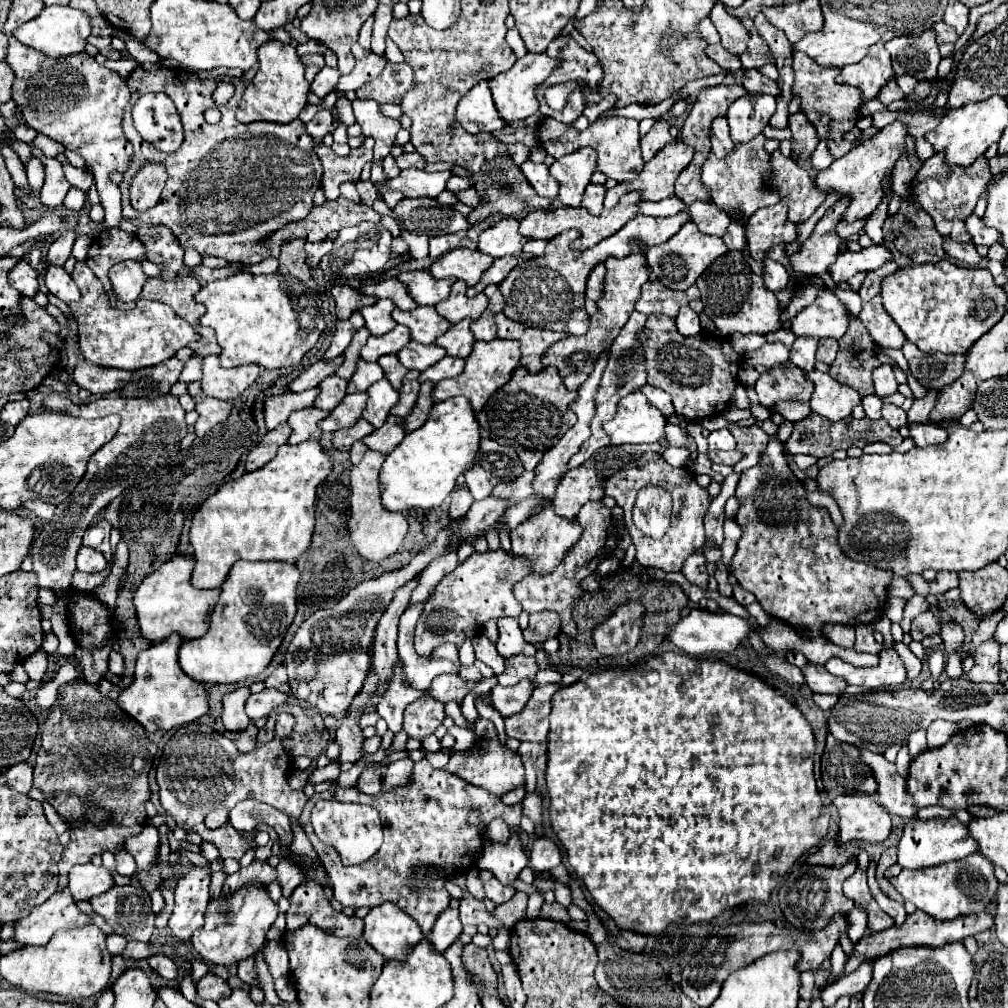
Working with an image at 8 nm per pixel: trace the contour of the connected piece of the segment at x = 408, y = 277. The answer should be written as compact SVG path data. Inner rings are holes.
M406 271L398 279L408 287L418 305L438 305L450 295L450 287L456 279L434 279L428 271Z

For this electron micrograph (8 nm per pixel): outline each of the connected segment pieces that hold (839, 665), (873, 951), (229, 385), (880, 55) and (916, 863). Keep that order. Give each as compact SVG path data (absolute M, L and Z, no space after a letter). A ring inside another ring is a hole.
M886 647L886 651L880 653L880 665L876 667L854 667L838 657L832 657L826 663L826 669L832 675L844 677L850 685L864 685L874 689L896 689L906 681L904 663L892 647Z
M914 911L912 915L908 915L908 919L904 921L902 927L890 927L890 929L886 929L882 933L864 935L854 945L852 953L848 955L842 975L848 975L848 973L856 971L862 963L872 961L876 957L882 957L882 955L886 955L886 953L890 953L894 949L902 949L902 947L944 947L946 943L956 943L956 941L962 941L966 937L974 937L974 935L990 929L992 923L994 923L994 917L992 917L990 911L980 911L978 915L962 915L962 917L950 919L950 921L934 921L924 911Z
M210 355L202 361L202 391L210 397L230 401L236 399L242 391L246 391L258 377L260 367L258 365L242 365L234 369L220 367L220 359L216 355Z
M880 41L870 49L866 59L842 67L836 81L860 89L862 101L866 103L866 101L876 99L880 89L886 87L886 83L892 77L894 77L894 71L890 65L890 55L884 49L884 43Z
M956 817L952 819L912 819L906 821L902 829L902 837L898 841L898 865L902 869L914 869L914 867L932 867L942 865L948 861L964 859L970 853L978 851L978 843L968 835L968 829L964 823L960 823Z

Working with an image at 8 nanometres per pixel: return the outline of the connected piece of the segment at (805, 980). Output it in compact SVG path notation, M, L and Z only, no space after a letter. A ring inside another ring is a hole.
M802 973L800 975L800 999L804 1003L812 1001L812 989L814 989L814 973Z

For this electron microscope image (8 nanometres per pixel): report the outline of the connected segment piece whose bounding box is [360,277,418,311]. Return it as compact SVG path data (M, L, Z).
M396 277L392 279L384 279L384 281L378 281L378 283L372 283L372 285L364 285L360 289L362 293L366 295L376 295L376 297L388 297L396 303L398 309L402 311L412 311L414 307L414 301L410 299L410 295L406 295L406 287L402 287L402 283L398 283Z

